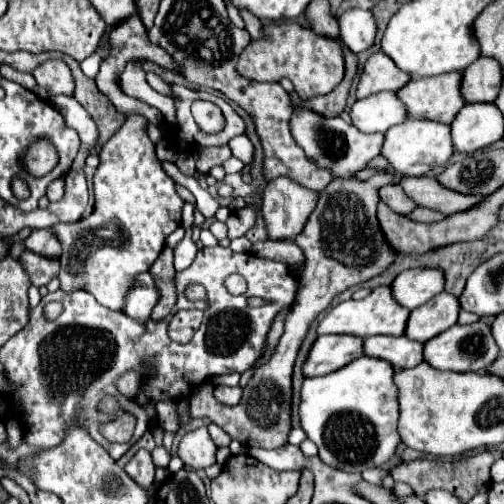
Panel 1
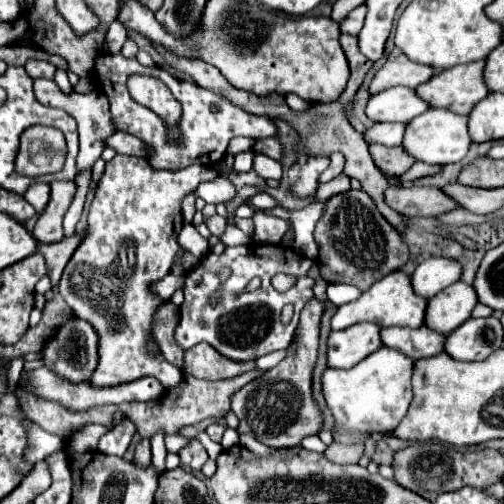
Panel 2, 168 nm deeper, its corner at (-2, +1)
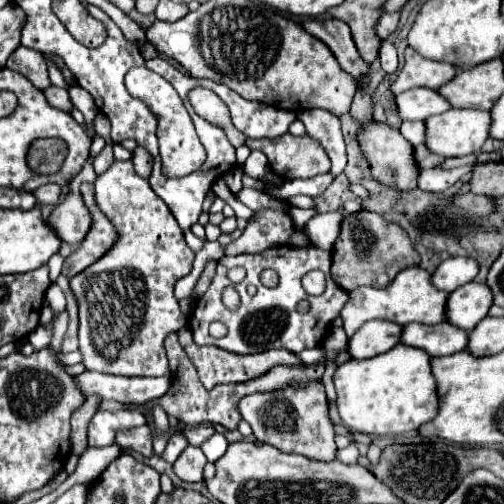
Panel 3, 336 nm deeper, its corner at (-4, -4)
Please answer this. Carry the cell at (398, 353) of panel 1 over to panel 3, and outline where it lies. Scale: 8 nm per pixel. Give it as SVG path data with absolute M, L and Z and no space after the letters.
M409 323L403 329L401 343L429 351L431 357L441 357L463 351L469 343L469 333L451 327L451 323L439 323L433 327L423 323Z

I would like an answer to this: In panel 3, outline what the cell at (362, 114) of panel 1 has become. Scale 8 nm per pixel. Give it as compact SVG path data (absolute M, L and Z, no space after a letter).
M415 87L397 95L399 115L405 121L425 121L431 115L439 115L451 109L451 103L435 89Z

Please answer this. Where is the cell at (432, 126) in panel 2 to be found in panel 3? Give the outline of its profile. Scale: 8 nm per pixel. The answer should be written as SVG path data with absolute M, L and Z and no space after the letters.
M449 109L433 115L427 125L427 147L443 157L479 153L489 137L491 113L477 109Z

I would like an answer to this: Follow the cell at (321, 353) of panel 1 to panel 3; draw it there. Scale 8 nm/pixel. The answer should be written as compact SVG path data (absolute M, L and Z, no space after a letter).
M367 321L349 341L353 359L367 359L393 349L399 343L403 327L393 321Z

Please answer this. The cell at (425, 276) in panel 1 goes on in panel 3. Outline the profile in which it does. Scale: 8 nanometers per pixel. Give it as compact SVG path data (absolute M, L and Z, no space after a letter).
M449 257L433 273L433 285L443 291L455 291L457 287L475 279L479 263L473 257Z

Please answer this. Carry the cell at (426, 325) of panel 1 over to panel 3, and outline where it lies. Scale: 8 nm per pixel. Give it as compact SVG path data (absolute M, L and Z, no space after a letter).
M471 281L449 295L447 321L455 327L471 331L481 319L487 317L491 305L493 293L489 291L489 287L485 283Z

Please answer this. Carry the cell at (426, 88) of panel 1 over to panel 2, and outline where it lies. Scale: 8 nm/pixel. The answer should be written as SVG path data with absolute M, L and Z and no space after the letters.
M479 60L435 72L433 78L419 84L415 92L427 100L431 108L449 108L455 114L467 116L469 110L489 94L487 86L483 86L483 68L485 62Z

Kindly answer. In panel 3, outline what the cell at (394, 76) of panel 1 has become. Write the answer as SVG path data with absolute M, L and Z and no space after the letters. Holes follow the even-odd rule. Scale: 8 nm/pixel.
M407 47L405 67L397 77L397 81L401 81L401 85L397 85L397 81L395 81L391 89L393 89L395 95L401 93L401 91L407 91L407 89L413 89L413 87L439 89L441 85L451 81L455 75L457 75L457 67L453 67L451 63L425 59L417 51ZM413 83L429 83L429 85L413 85Z

